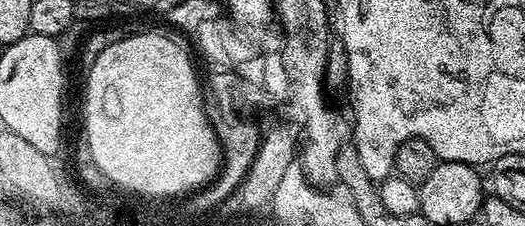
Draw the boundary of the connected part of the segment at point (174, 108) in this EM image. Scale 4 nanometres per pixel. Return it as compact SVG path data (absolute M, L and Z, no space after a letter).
M136 32L125 34L120 42L107 47L98 55L93 64L87 65L88 72L88 124L84 130L88 133L88 152L90 160L96 164L102 174L107 176L109 182L120 186L125 184L127 188L133 188L134 194L140 197L142 190L178 190L180 188L197 188L211 185L216 180L222 167L222 153L220 143L216 140L214 130L206 118L204 109L204 92L200 88L200 80L196 77L196 68L188 57L188 52L176 40L163 36L160 32Z

